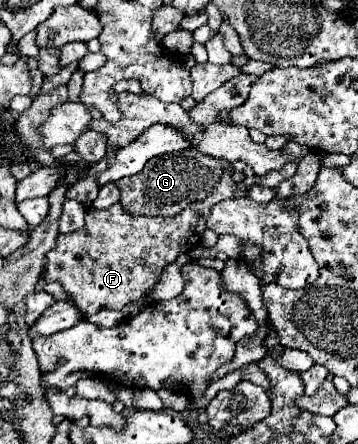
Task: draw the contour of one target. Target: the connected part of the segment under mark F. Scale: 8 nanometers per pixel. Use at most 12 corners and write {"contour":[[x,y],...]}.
{"contour":[[233,172],[173,218],[89,208],[45,280],[87,316],[121,310],[201,242]]}

